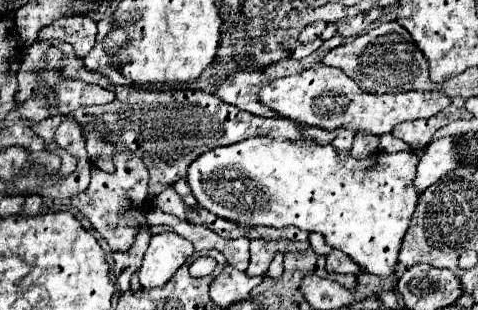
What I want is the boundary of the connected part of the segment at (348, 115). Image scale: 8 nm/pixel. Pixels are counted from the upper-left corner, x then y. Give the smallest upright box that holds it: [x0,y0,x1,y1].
[258,62,450,134]

